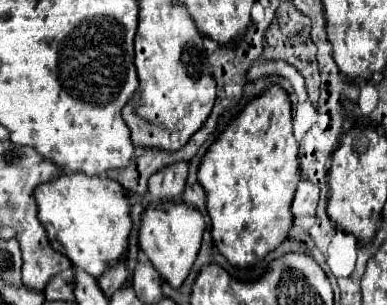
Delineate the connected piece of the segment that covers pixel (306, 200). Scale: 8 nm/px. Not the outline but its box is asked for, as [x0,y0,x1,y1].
[291,181,319,217]

